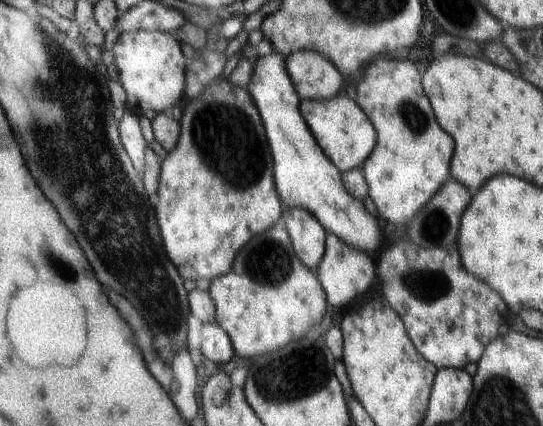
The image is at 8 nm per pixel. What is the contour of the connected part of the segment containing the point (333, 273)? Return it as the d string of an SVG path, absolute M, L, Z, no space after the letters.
M328 234L327 254L324 254L323 261L320 262L317 275L324 279L323 290L328 291L328 303L340 307L370 287L376 277L376 267L372 263L371 255L353 248L334 234Z

